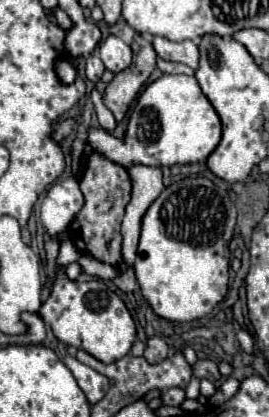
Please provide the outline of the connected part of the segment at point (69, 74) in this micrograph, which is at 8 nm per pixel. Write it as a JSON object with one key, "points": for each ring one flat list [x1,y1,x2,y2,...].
{"points":[[59,60,59,64,57,64,57,74,59,74,59,78,61,78,61,82,63,84,71,84,73,80,75,80,75,68,71,66,71,62,69,60]]}

